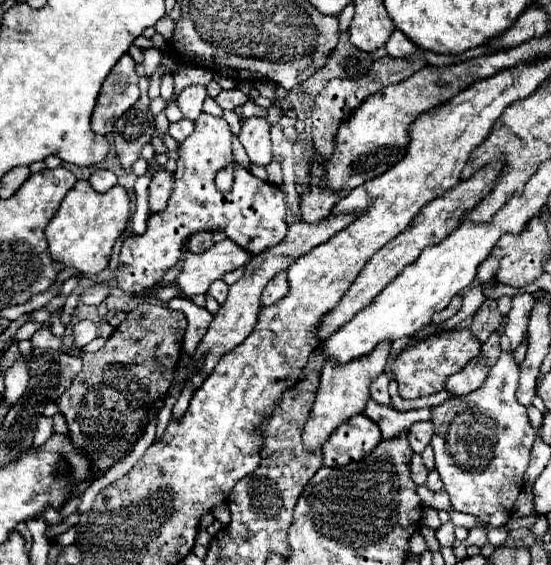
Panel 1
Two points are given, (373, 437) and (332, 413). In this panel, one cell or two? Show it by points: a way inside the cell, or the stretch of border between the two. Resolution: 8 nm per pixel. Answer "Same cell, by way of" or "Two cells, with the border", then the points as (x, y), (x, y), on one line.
Two cells, with the border (321, 449), (325, 445), (326, 440), (334, 433), (334, 430), (338, 429), (338, 426), (347, 422), (356, 414), (362, 413)

